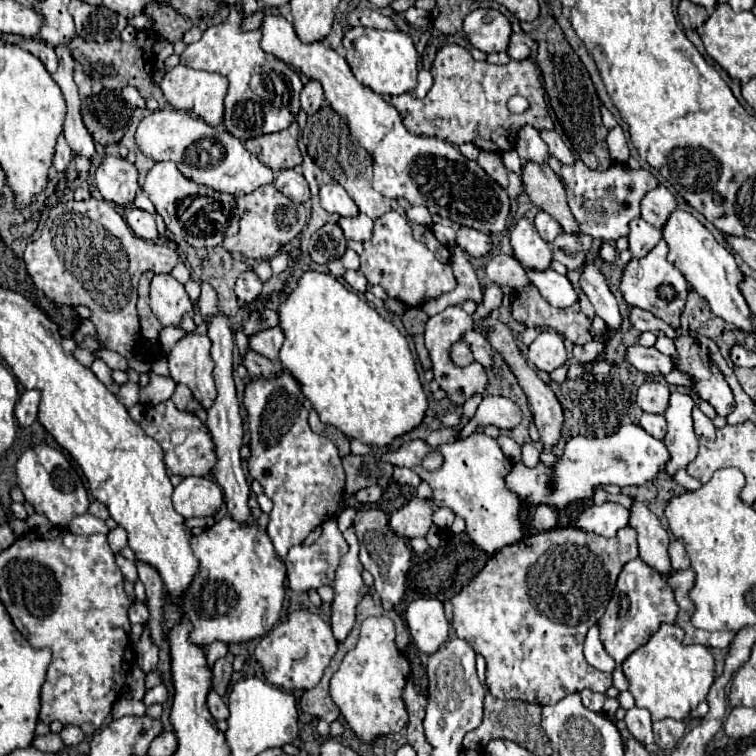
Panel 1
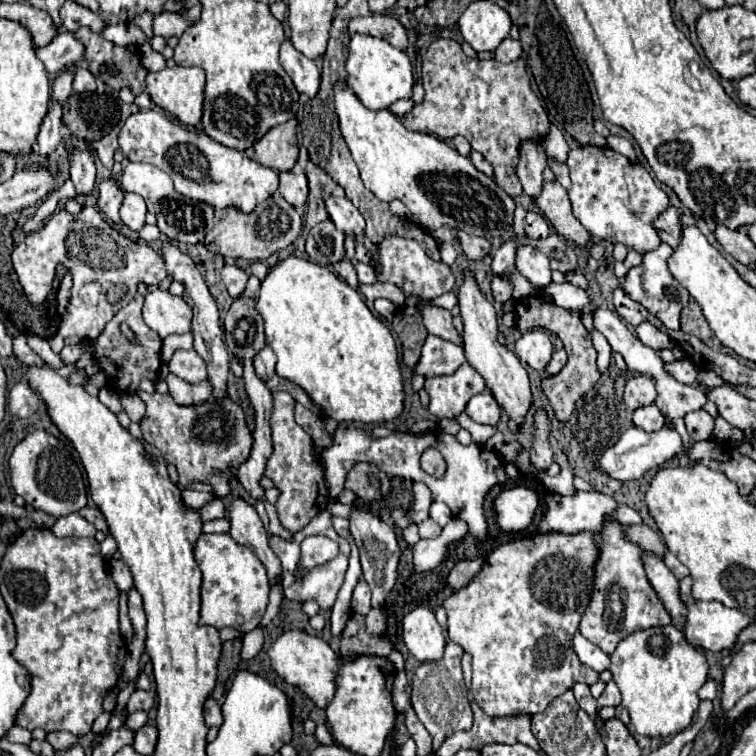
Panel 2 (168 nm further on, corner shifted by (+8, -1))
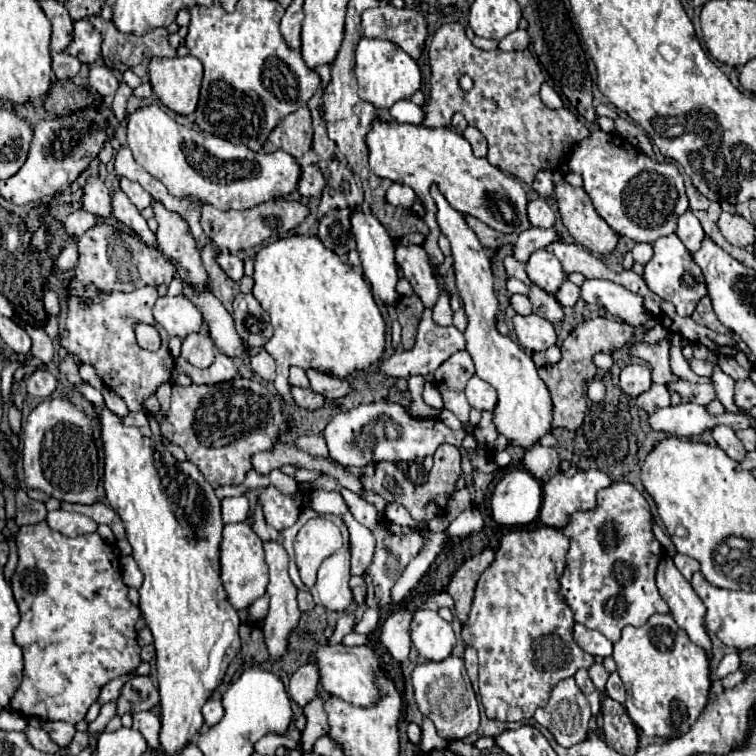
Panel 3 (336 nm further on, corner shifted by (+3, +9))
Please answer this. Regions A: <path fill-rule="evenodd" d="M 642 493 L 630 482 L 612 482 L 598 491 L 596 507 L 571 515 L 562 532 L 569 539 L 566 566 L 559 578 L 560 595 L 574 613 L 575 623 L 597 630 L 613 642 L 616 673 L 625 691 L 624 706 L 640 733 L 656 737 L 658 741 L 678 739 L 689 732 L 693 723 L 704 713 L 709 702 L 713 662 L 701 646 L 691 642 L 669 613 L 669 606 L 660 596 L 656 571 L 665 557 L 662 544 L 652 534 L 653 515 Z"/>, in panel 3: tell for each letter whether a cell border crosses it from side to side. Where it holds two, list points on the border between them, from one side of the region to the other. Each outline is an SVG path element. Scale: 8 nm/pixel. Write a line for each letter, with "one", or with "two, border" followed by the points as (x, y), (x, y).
A: two, border (668, 613), (656, 612), (641, 625), (626, 625), (621, 630), (619, 638), (613, 643)

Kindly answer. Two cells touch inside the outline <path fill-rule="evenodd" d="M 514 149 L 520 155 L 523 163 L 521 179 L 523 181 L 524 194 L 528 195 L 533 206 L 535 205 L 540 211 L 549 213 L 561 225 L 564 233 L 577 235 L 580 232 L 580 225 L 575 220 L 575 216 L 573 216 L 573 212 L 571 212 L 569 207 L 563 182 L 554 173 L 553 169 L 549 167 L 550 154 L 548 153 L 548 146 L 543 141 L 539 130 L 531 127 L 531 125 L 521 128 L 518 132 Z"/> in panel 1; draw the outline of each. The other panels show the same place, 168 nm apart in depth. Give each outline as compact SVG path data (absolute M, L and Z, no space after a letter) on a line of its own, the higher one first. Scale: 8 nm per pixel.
M531 125L519 130L514 149L520 155L523 165L528 162L539 163L539 166L548 164L550 154L547 143L543 141L539 130Z
M524 164L521 179L524 194L528 195L533 206L549 213L561 225L564 233L577 235L580 232L580 225L569 207L563 182L549 164Z

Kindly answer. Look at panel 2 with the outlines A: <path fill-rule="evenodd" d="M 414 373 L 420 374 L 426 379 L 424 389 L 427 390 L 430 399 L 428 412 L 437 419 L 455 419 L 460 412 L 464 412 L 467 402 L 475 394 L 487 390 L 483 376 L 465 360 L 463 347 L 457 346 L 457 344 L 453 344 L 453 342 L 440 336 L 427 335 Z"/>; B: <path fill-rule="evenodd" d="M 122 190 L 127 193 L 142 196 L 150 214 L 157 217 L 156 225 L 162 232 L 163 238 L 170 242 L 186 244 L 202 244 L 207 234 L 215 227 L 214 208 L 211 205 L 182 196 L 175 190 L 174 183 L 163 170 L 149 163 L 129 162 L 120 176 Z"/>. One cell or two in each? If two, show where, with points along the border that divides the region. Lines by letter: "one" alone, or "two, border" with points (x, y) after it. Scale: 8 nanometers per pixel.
A: two, border (465, 360), (449, 374), (432, 375), (425, 378)
B: one

